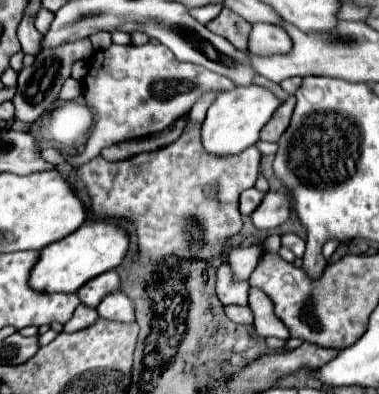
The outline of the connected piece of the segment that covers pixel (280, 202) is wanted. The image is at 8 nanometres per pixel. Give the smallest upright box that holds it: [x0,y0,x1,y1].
[252,191,290,229]

